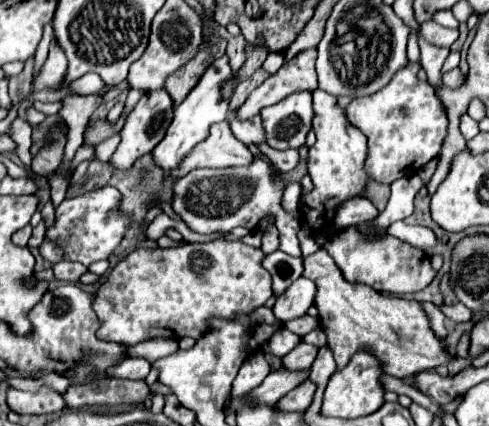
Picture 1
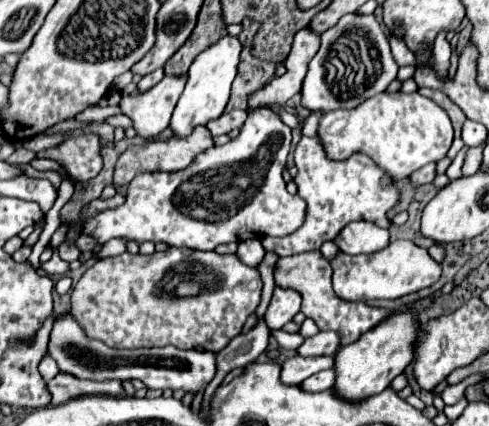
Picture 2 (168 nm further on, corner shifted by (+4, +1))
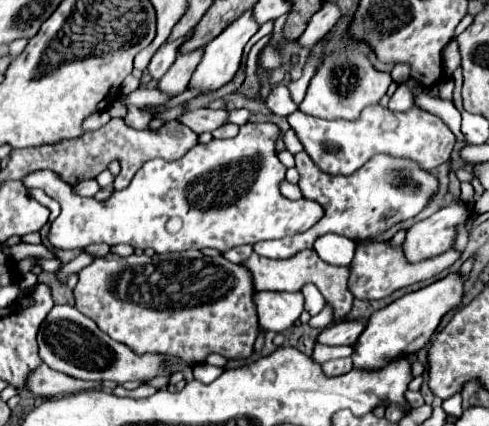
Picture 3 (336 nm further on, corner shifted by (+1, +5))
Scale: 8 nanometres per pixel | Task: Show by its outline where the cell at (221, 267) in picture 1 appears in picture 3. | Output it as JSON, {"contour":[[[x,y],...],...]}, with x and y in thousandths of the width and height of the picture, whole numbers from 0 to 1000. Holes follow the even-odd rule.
{"contour":[[[378,587],[378,592],[358,592],[358,596],[317,596],[317,601],[280,601],[272,596],[268,606],[252,606],[252,601],[239,601],[231,592],[198,606],[194,615],[186,615],[182,624],[174,624],[166,638],[162,638],[162,662],[149,681],[149,695],[153,695],[153,718],[162,723],[162,732],[170,732],[174,742],[182,742],[186,751],[198,756],[198,765],[223,784],[231,798],[239,803],[252,803],[260,812],[268,812],[280,831],[284,826],[329,826],[329,831],[366,831],[366,840],[382,840],[382,850],[419,850],[419,840],[431,831],[431,826],[444,826],[452,836],[460,836],[464,845],[493,845],[493,840],[509,840],[517,831],[517,803],[526,793],[526,779],[530,779],[530,761],[526,761],[526,728],[521,728],[521,671],[513,662],[517,643],[493,624],[493,620],[476,620],[468,615],[464,606],[456,601],[419,601],[411,596],[407,587]]]}

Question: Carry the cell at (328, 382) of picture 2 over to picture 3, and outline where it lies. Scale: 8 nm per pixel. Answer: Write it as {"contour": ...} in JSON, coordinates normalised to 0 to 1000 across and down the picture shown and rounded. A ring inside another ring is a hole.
{"contour":[[[693,840],[693,845],[677,845],[661,854],[661,873],[669,883],[697,883],[697,878],[710,878],[718,864],[722,864],[718,840],[701,840],[701,845]]]}

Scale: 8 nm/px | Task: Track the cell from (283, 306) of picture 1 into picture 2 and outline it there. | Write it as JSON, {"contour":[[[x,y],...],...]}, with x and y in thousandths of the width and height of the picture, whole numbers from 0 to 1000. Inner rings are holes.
{"contour":[[[560,676],[560,695],[552,704],[552,718],[540,737],[544,765],[552,775],[573,775],[581,761],[589,761],[609,732],[613,732],[613,690],[593,676]]]}

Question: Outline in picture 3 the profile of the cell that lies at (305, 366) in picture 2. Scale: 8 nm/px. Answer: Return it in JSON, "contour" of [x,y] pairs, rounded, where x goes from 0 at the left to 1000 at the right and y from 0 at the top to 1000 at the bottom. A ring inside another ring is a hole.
{"contour":[[[644,808],[644,822],[636,831],[640,850],[661,854],[685,840],[710,840],[722,831],[722,812],[661,812],[661,808]]]}

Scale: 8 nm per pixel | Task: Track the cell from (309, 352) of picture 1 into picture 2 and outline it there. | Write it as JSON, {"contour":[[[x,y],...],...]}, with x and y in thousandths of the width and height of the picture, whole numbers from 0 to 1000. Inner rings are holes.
{"contour":[[[650,779],[638,793],[626,793],[609,817],[613,836],[683,836],[695,817],[695,789],[687,779]]]}

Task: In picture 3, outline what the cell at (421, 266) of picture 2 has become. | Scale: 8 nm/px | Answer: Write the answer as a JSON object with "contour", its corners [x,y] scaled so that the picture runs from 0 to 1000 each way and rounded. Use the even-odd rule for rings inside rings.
{"contour":[[[771,563],[734,568],[730,587],[726,587],[726,606],[714,620],[714,681],[734,704],[775,704],[816,676],[828,676],[836,667],[894,648],[902,634],[918,629],[935,610],[935,601],[939,601],[939,592],[930,592],[922,582],[918,592],[898,596],[890,606],[873,606],[861,615],[836,615],[824,592],[824,577],[800,577],[800,568],[771,568]],[[881,610],[885,610],[890,634],[881,634]]]}

